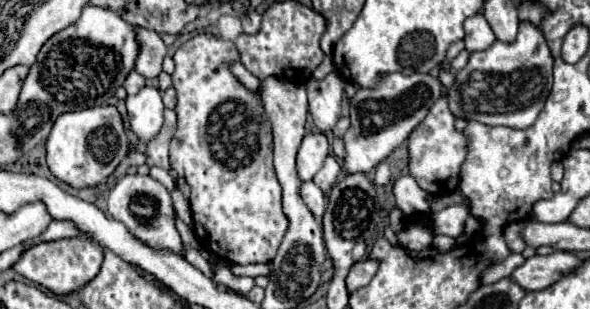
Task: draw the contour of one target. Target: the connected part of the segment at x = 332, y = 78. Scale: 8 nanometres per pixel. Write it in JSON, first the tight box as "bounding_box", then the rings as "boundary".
{"bounding_box":[305,72,347,132],"boundary":[[[331,72],[323,80],[307,80],[305,90],[309,98],[309,114],[321,132],[331,130],[341,118],[341,100],[345,84],[347,82],[337,72]]]}

